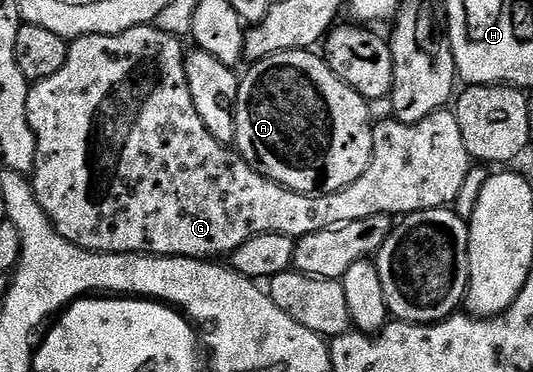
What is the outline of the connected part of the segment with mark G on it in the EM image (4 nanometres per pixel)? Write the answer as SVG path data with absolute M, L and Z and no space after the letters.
M155 25L126 29L117 35L79 35L77 39L69 42L66 65L62 65L62 69L58 69L54 77L37 79L29 86L26 109L36 142L36 165L31 176L32 192L36 195L38 205L42 205L46 217L52 223L52 228L75 247L81 247L83 251L97 251L99 255L154 255L220 261L223 260L223 255L224 258L231 256L233 251L246 245L246 241L250 241L255 235L285 235L298 240L310 233L362 221L362 217L375 215L403 217L416 211L448 207L458 197L458 191L470 168L470 156L466 149L466 141L462 141L462 129L458 129L455 114L448 109L436 111L430 117L426 117L426 121L417 123L399 123L394 118L377 122L372 129L374 149L366 173L362 173L362 177L358 177L358 181L354 181L348 187L329 195L300 195L297 191L291 191L289 187L280 186L273 179L267 179L265 175L259 175L231 146L210 137L210 129L202 125L202 117L198 117L198 109L194 109L194 101L190 101L190 85L186 85L184 64L186 47L180 43L183 42L177 36L159 31Z

